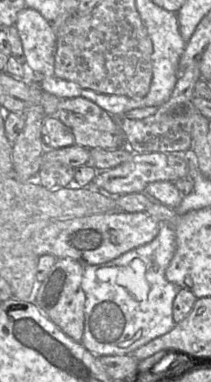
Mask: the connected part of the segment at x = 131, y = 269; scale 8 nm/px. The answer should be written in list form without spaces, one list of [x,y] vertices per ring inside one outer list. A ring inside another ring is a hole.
[[[160,223],[158,235],[151,242],[132,249],[121,256],[98,265],[84,266],[82,288],[86,295],[84,332],[81,344],[99,356],[132,355],[133,352],[153,339],[165,335],[175,327],[173,302],[182,289],[169,282],[165,271],[176,250],[175,232],[168,223]]]

